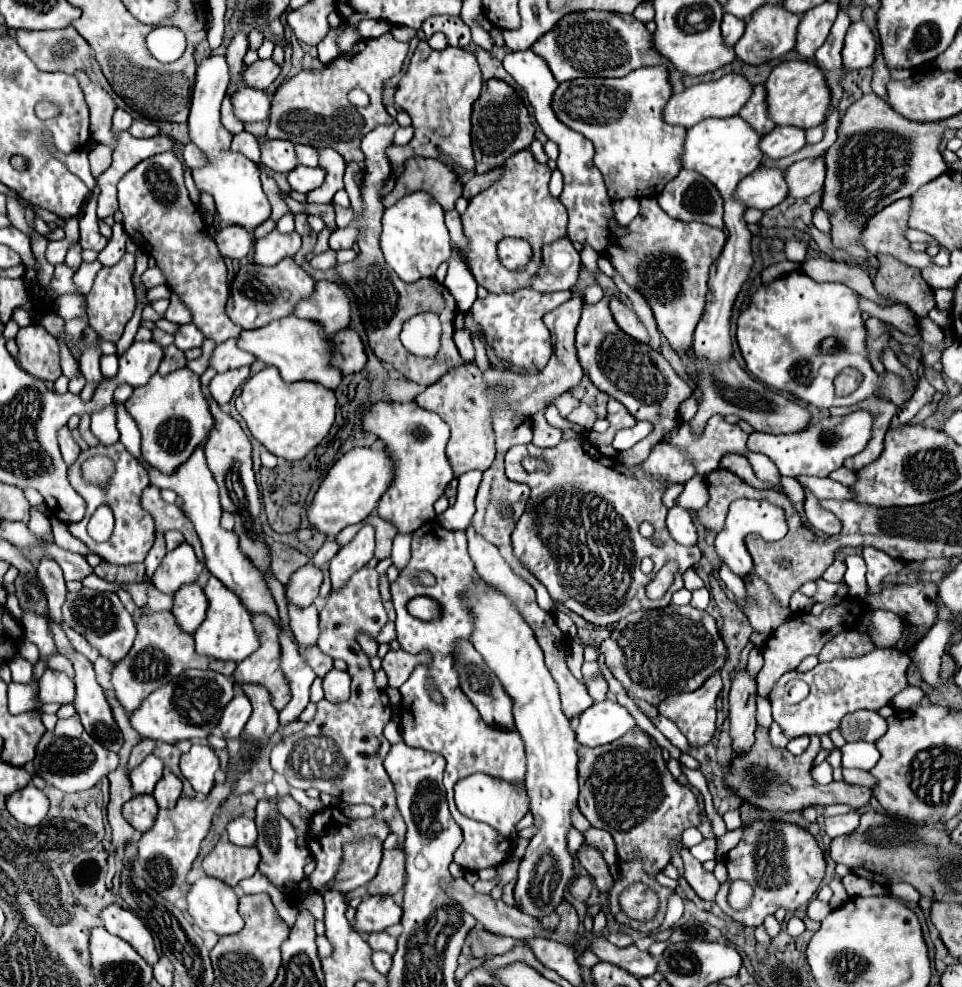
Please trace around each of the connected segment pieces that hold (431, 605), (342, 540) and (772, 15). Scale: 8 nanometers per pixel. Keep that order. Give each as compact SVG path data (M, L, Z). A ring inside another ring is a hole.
M415 597L415 599L411 599L409 605L407 605L407 611L413 617L423 619L423 621L435 621L435 619L441 617L441 607L431 597Z
M357 523L357 525L349 525L349 527L345 527L345 529L335 537L335 541L337 541L341 547L347 545L347 543L351 541L351 537L353 537L361 527L363 527L363 523Z
M783 3L761 5L761 9L757 9L753 13L753 17L747 21L745 33L735 45L735 53L741 61L751 63L751 65L759 65L759 63L765 63L769 59L777 59L795 47L797 27L799 27L799 15L783 9Z

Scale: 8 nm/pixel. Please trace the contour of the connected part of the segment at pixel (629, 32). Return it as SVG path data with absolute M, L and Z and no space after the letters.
M571 13L563 17L553 31L543 35L531 51L543 57L557 83L577 77L623 77L639 67L659 65L661 55L653 49L653 35L633 15L615 13Z

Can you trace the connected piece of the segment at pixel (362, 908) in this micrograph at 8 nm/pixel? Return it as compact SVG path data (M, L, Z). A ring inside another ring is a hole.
M373 895L363 899L363 903L357 909L355 915L355 925L357 933L373 933L373 931L383 931L395 923L401 921L403 909L393 901L391 895Z

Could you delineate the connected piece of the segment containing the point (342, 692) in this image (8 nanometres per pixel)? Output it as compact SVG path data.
M333 669L323 677L323 691L325 691L325 699L331 703L341 703L349 697L349 685L351 685L351 677L347 671L339 671Z

